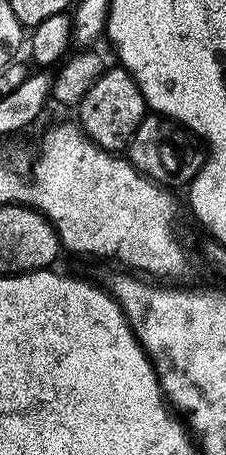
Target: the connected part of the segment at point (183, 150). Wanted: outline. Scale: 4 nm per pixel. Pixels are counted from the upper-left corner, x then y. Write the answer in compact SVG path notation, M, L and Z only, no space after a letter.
M148 113L144 115L141 125L137 125L125 148L125 155L142 175L160 187L176 189L175 187L186 188L198 177L205 162L205 147L192 132L175 120L158 113Z

